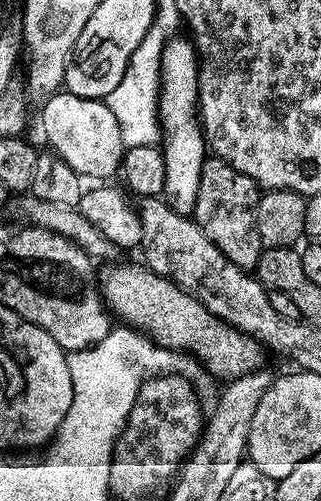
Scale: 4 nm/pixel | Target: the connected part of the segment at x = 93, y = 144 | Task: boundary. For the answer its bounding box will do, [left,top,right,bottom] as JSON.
[42,91,125,179]

